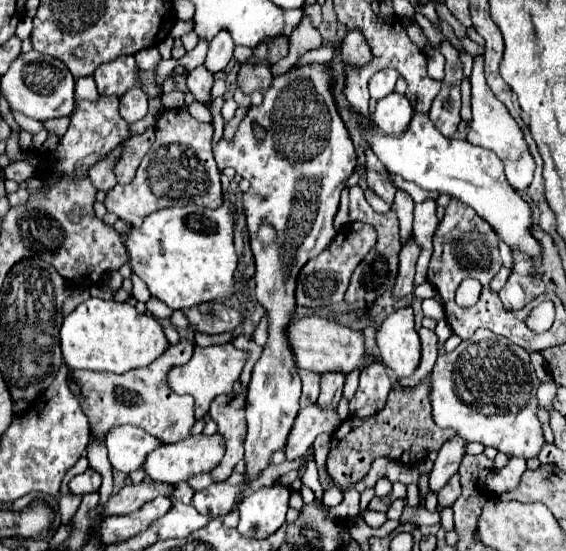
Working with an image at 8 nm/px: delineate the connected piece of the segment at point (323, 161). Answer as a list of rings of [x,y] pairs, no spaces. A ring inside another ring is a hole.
[[[251,58],[241,64],[237,88],[245,94],[255,90],[263,92],[263,104],[249,108],[235,136],[231,140],[221,138],[213,146],[213,156],[219,170],[231,166],[251,184],[243,194],[243,208],[255,260],[255,296],[265,308],[269,322],[269,338],[253,368],[247,392],[249,432],[245,440],[245,460],[247,474],[257,476],[269,466],[271,454],[285,448],[287,434],[299,412],[301,378],[287,340],[287,326],[293,322],[297,308],[297,277],[301,268],[319,256],[337,234],[333,218],[341,190],[355,170],[355,150],[331,96],[331,72],[323,64],[291,68],[287,74],[273,78],[267,62],[255,64]],[[255,124],[265,128],[263,140],[255,138]],[[291,202],[295,202],[295,208],[289,208]],[[261,224],[275,228],[277,238],[271,244],[261,244],[257,238]]]

